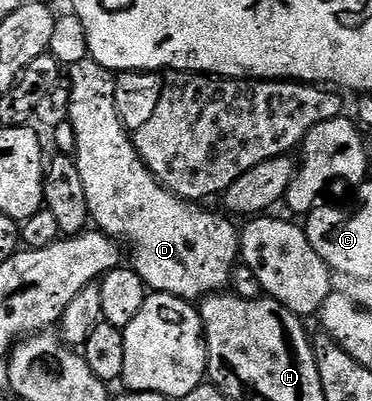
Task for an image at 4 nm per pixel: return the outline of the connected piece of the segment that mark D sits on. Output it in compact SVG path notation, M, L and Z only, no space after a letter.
M91 57L79 60L67 70L67 120L74 129L73 154L79 168L79 177L83 180L83 192L87 195L87 208L92 225L127 250L129 246L130 252L133 253L131 269L144 280L150 291L186 300L201 300L224 291L228 287L225 285L228 284L229 277L233 274L233 265L238 265L241 253L238 227L233 227L224 213L212 214L211 211L204 210L204 205L177 198L170 190L158 184L134 148L130 131L126 130L119 120L119 112L115 112L114 77L114 71L103 68L103 64Z

